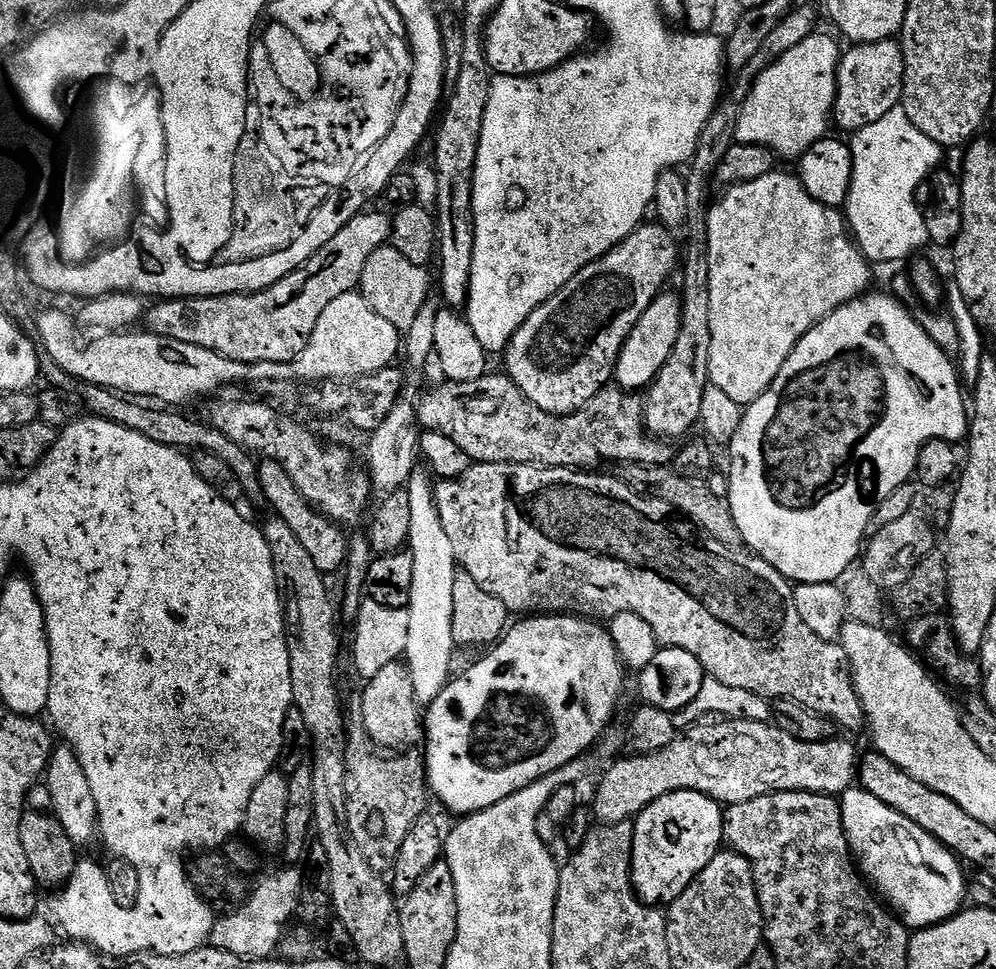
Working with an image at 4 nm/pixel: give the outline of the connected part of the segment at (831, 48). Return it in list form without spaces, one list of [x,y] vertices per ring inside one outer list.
[[[813,34],[798,42],[798,46],[782,54],[754,82],[749,97],[741,106],[736,132],[739,143],[769,148],[780,158],[799,158],[807,148],[829,135],[828,124],[830,128],[836,106],[836,75],[842,48],[836,45],[835,35],[820,35]]]

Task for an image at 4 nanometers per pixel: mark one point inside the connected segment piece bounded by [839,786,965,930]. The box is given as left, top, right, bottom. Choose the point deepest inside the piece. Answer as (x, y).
(921, 877)

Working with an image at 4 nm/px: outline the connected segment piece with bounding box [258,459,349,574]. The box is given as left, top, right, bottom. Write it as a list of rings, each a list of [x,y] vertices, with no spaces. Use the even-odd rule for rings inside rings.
[[[261,459],[258,471],[267,507],[269,509],[272,507],[271,511],[280,516],[282,522],[286,522],[286,526],[290,526],[290,530],[294,530],[294,535],[309,552],[314,566],[318,566],[318,570],[325,574],[336,572],[339,568],[343,569],[347,563],[349,548],[349,537],[344,536],[345,529],[308,504],[306,498],[302,498],[298,486],[294,486],[290,474],[286,474],[286,470],[282,470],[282,466],[278,462]]]

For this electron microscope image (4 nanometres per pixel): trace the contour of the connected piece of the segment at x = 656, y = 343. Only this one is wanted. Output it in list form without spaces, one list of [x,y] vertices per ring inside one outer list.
[[[661,291],[648,309],[638,318],[634,330],[626,338],[626,342],[620,351],[620,357],[616,363],[614,380],[619,387],[625,390],[647,389],[655,380],[659,371],[667,365],[674,344],[678,340],[680,327],[682,326],[681,297],[674,291]]]

